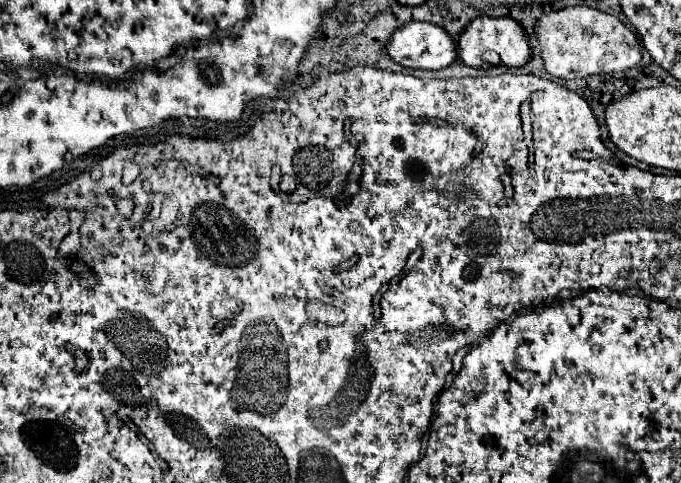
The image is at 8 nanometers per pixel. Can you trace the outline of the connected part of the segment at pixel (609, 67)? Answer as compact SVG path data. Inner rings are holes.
M568 6L558 12L544 14L536 20L534 32L542 48L544 70L554 78L574 80L592 74L628 70L640 60L640 44L634 32L616 16L600 12L590 6Z

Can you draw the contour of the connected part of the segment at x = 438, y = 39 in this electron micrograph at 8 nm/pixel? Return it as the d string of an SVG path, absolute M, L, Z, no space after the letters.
M408 22L400 26L400 30L396 30L388 38L384 50L396 64L408 66L408 68L420 68L420 70L440 70L458 60L456 40L448 32L444 32L444 28L428 22Z

